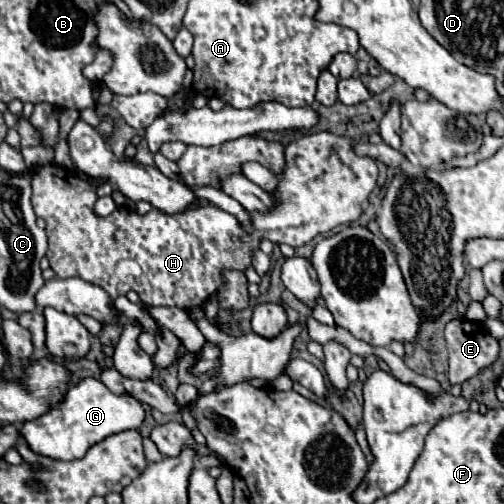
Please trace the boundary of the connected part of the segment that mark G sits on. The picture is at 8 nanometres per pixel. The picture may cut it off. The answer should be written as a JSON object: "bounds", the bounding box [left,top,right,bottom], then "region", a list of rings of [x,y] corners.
{"bounds":[19,378,145,460],"region":[[[85,378],[79,384],[71,386],[65,394],[65,400],[53,406],[47,414],[23,422],[19,432],[35,454],[55,460],[75,460],[85,456],[85,452],[93,444],[105,440],[107,436],[139,428],[143,418],[145,418],[145,410],[133,396],[129,394],[117,396],[109,392],[109,388],[105,388],[105,384],[101,384],[99,380]]]}

